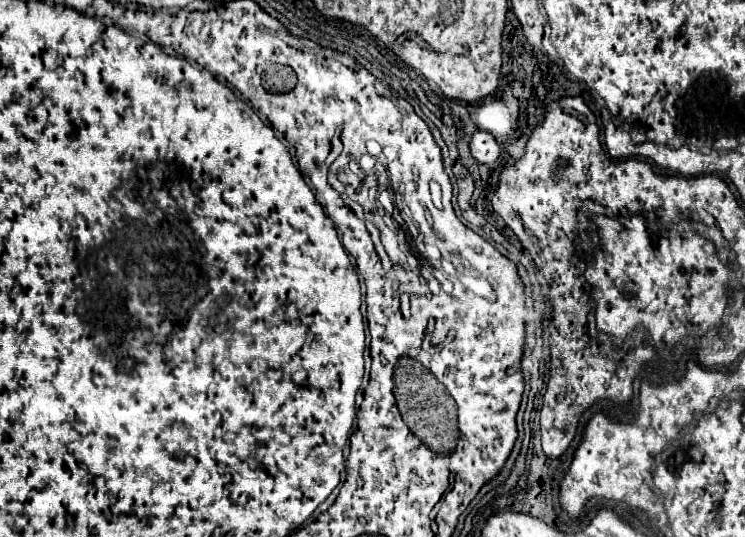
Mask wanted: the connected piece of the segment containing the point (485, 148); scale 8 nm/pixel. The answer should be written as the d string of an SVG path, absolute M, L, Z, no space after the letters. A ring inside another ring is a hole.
M478 130L470 138L470 152L480 164L492 164L500 156L500 146L496 144L492 134Z

